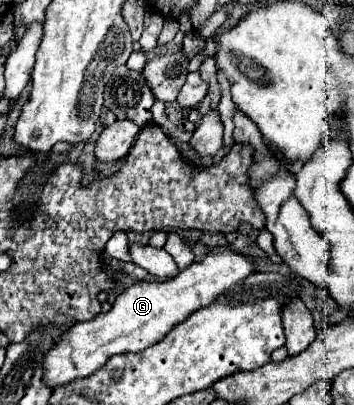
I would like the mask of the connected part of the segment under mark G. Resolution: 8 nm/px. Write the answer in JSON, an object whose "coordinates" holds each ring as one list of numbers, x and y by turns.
{"coordinates":[[214,247,204,255,204,259,194,261,176,277,166,281,138,281,128,287,108,313,98,313,90,321,82,321,72,325,60,339,44,353,42,369,44,369,44,385,56,389,60,385,68,385,78,377,88,377,96,369,100,369,112,355,118,353,140,353,162,341,178,323,186,321,194,311,214,303,220,295,224,295,234,285,242,283,246,277,258,271,258,263,248,255,230,249,230,247]]}

